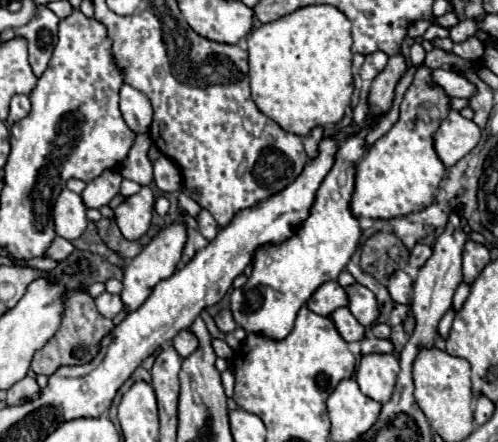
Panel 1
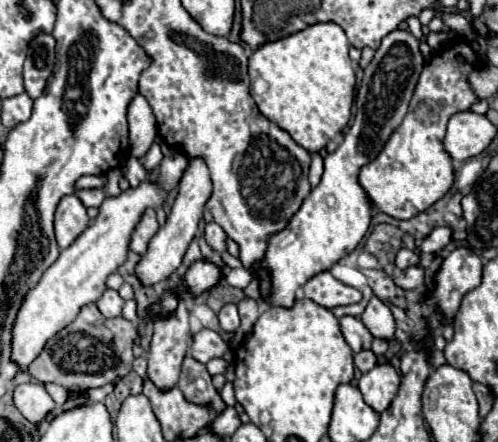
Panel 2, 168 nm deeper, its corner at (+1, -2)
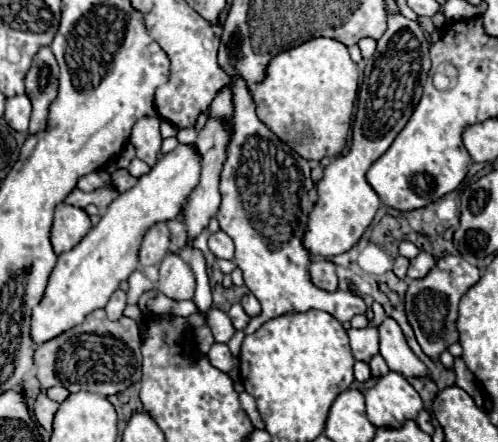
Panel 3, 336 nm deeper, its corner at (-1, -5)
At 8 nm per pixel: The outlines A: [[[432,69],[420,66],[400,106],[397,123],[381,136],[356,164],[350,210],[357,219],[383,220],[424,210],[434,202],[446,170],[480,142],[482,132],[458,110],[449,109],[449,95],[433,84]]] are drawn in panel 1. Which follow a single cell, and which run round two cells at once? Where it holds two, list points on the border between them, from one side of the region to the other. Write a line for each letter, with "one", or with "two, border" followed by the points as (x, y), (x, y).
A: two, border (450, 109), (431, 135), (431, 145), (434, 152), (446, 169)

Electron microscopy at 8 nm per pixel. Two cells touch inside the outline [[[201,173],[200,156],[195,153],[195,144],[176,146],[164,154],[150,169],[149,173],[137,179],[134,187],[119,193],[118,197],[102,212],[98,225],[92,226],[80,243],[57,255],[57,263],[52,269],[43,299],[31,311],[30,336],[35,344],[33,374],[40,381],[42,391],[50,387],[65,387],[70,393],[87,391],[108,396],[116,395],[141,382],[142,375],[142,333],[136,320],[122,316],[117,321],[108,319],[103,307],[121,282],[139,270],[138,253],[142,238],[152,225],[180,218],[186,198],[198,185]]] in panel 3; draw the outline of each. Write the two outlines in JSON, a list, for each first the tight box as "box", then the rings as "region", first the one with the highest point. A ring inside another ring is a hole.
[{"box":[30,144,200,346],"region":[[[179,144],[164,154],[149,173],[138,178],[134,187],[119,193],[102,212],[98,225],[92,226],[80,243],[57,255],[43,299],[31,311],[30,336],[35,346],[80,325],[88,313],[108,304],[120,283],[140,269],[138,253],[148,229],[156,223],[180,218],[186,198],[198,185],[200,173],[200,156],[195,153],[195,144]]]},{"box":[33,308,142,396],"region":[[[103,308],[91,311],[86,315],[83,323],[68,329],[54,337],[42,345],[35,346],[33,355],[33,374],[40,381],[42,391],[50,389],[50,387],[65,387],[70,393],[79,393],[79,391],[87,391],[88,393],[97,393],[108,396],[116,395],[133,385],[133,383],[141,382],[142,375],[142,333],[139,332],[136,320],[130,317],[122,316],[117,321],[108,319],[107,313]]]}]

